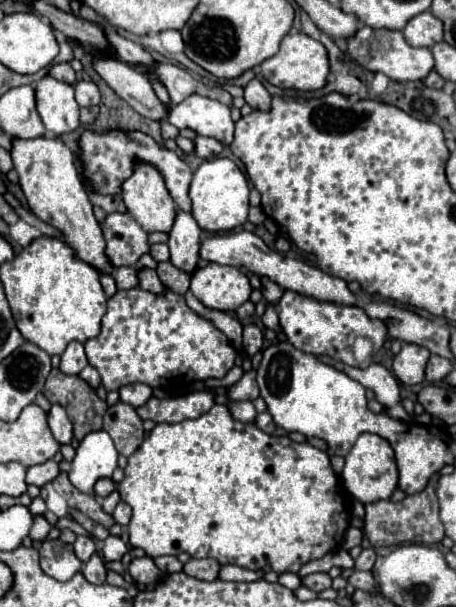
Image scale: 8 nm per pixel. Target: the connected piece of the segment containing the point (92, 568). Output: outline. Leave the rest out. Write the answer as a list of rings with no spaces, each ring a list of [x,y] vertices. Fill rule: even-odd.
[[[94,554],[84,566],[82,566],[82,574],[90,584],[104,584],[106,582],[106,568],[104,562],[98,554]]]

